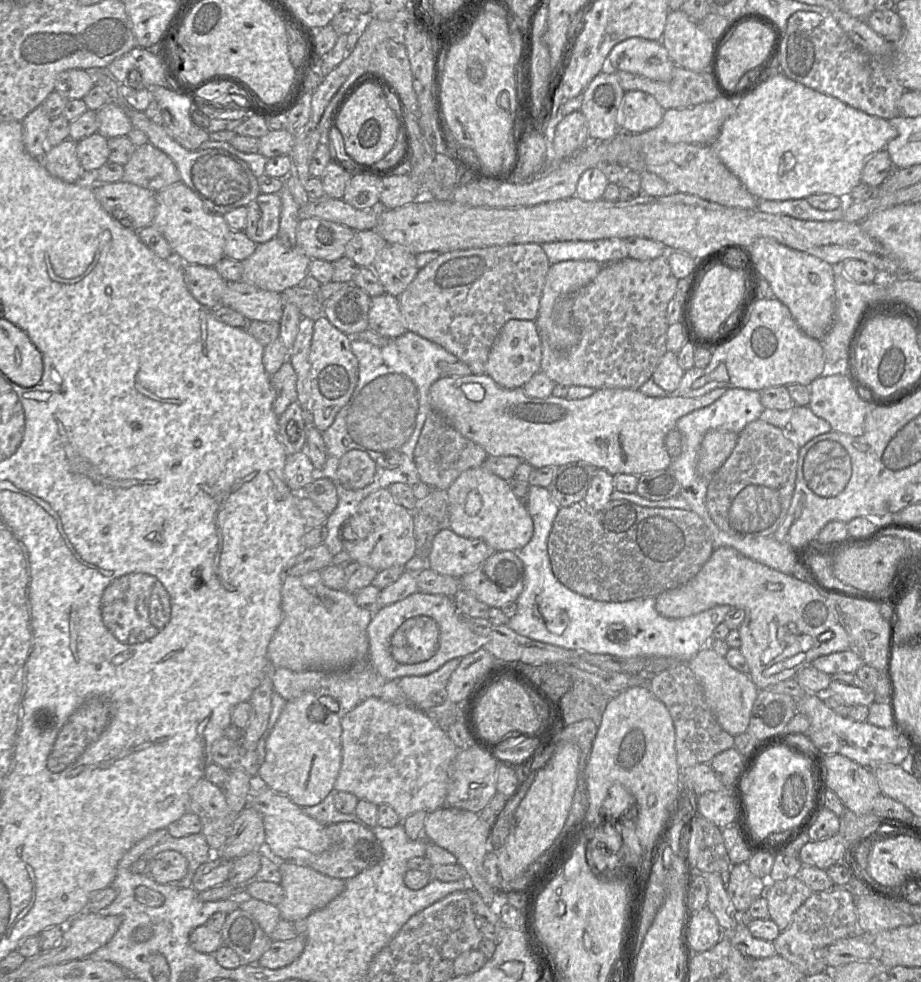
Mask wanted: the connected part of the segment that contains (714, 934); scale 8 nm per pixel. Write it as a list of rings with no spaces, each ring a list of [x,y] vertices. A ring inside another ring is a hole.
[[[707,906],[695,911],[685,934],[685,946],[691,957],[713,948],[723,937],[716,917]]]

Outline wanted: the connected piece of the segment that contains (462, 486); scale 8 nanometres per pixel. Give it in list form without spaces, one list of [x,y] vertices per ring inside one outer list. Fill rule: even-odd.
[[[482,466],[461,473],[446,491],[448,518],[445,526],[455,534],[482,540],[495,552],[519,551],[531,540],[534,525],[525,504],[513,494],[506,480]]]

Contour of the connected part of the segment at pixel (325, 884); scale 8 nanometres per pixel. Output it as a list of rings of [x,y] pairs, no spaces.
[[[290,861],[280,862],[279,869],[280,885],[283,888],[284,896],[277,907],[281,918],[292,923],[306,919],[312,912],[325,907],[345,889],[345,879],[332,878],[312,868],[299,866]]]

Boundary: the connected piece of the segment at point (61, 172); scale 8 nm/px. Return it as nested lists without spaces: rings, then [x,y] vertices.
[[[68,138],[56,146],[47,147],[41,161],[49,174],[67,183],[84,179],[76,146],[77,141]]]

